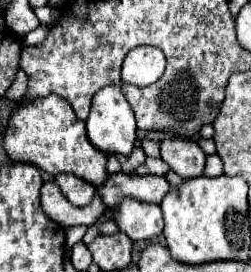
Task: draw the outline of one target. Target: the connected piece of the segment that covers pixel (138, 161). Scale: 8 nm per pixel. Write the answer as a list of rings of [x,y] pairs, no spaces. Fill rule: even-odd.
[[[135,146],[129,156],[121,156],[119,154],[117,160],[121,162],[121,170],[127,172],[127,174],[131,174],[131,172],[135,172],[145,162],[145,154],[143,154],[143,150],[139,146]]]

